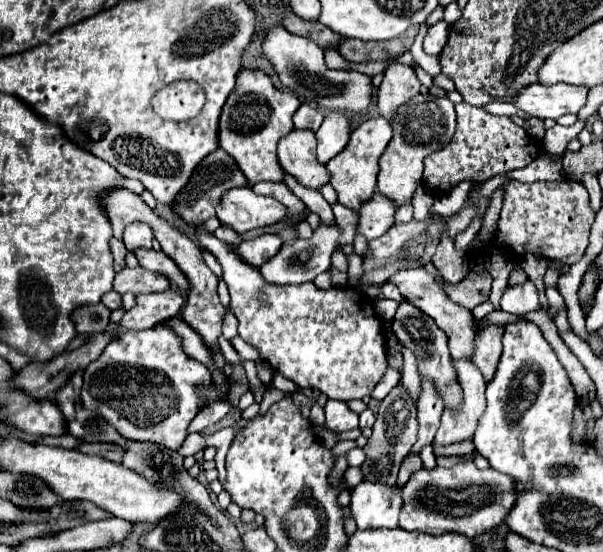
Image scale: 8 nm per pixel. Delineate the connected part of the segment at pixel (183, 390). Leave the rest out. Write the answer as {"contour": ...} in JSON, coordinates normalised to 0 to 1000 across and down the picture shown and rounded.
{"contour":[[[262,587],[245,598],[212,598],[186,616],[139,670],[133,732],[166,746],[206,793],[299,812],[308,775],[335,739],[325,699],[348,699],[348,670],[302,638],[299,612]]]}

